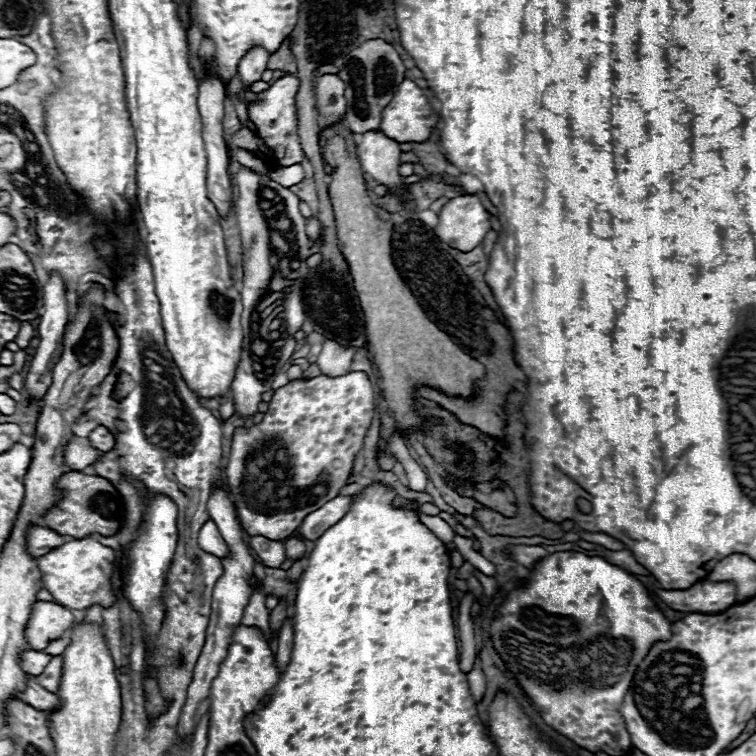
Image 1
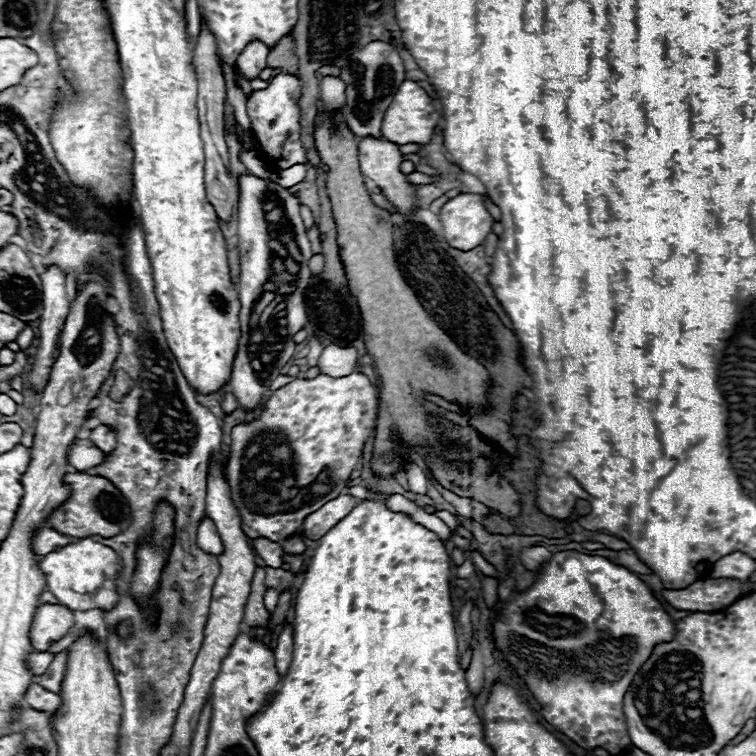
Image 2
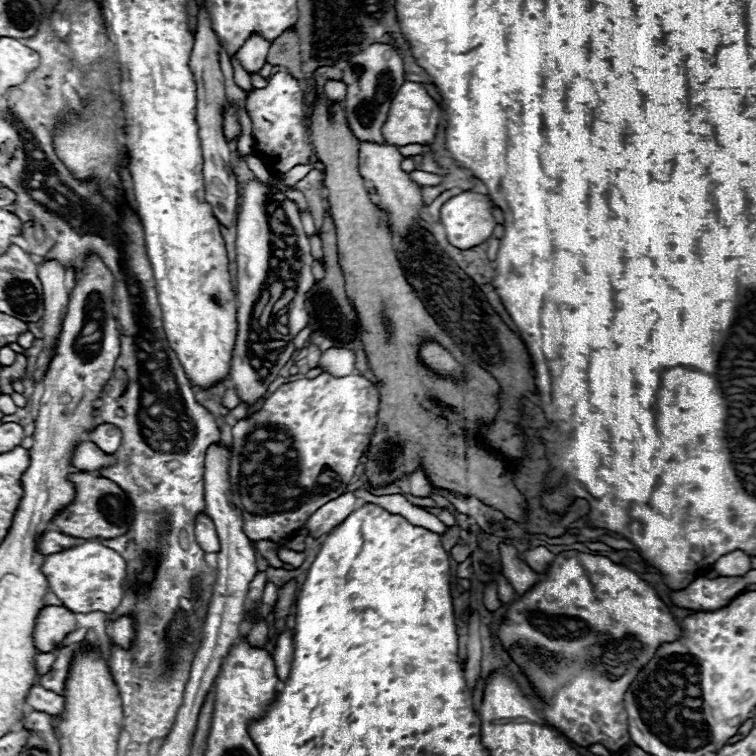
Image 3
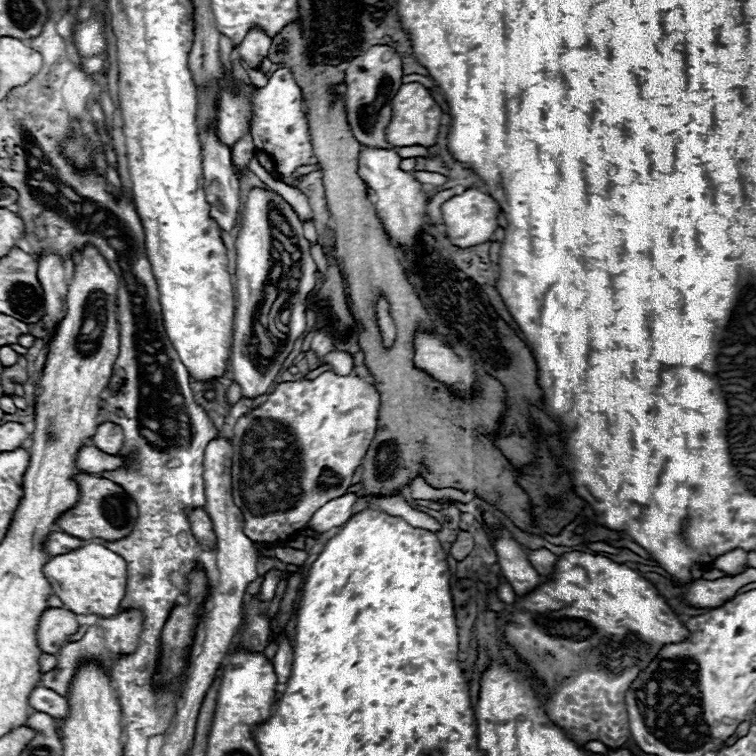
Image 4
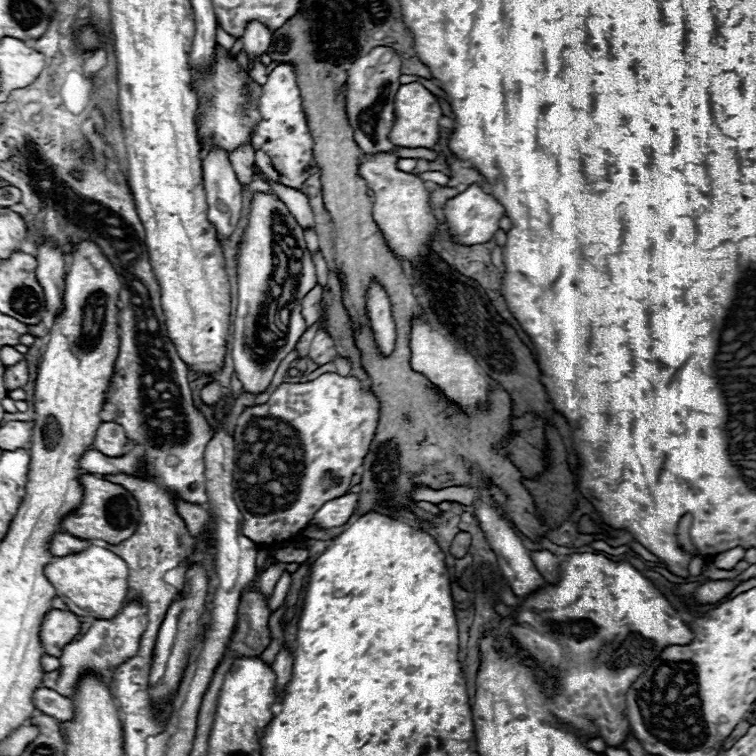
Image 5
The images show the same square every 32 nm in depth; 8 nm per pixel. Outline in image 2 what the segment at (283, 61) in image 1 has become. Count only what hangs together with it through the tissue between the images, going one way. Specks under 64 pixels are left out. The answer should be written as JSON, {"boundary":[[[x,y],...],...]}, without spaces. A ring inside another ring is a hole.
{"boundary":[[[286,34],[274,50],[268,54],[268,66],[270,68],[284,68],[288,74],[298,74],[298,56],[294,52],[294,38]]]}

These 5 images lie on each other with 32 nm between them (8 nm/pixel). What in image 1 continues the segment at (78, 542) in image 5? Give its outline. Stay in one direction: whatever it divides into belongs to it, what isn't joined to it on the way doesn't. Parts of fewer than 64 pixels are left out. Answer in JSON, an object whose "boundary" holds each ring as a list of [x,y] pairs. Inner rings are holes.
{"boundary":[[[30,526],[28,528],[28,534],[26,534],[26,546],[28,546],[28,552],[36,558],[36,556],[42,556],[46,552],[50,552],[52,548],[56,548],[58,544],[64,544],[66,540],[70,540],[68,536],[60,536],[48,528],[42,528],[42,526]]]}

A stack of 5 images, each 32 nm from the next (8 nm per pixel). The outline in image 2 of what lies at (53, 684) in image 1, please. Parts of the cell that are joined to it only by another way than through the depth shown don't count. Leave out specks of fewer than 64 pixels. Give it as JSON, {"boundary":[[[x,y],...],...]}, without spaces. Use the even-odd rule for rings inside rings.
{"boundary":[[[60,652],[60,654],[54,656],[48,670],[40,676],[35,676],[33,681],[40,684],[42,688],[50,690],[50,692],[60,692],[60,684],[62,684],[62,678],[64,678],[64,668],[66,668],[66,652]]]}

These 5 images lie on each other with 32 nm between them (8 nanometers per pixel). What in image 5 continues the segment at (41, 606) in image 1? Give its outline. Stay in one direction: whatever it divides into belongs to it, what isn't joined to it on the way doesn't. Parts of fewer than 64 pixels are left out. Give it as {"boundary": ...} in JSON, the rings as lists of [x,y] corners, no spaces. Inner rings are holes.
{"boundary":[[[52,608],[40,626],[40,642],[50,656],[58,656],[70,640],[80,632],[80,622],[78,616],[72,614],[70,610],[56,610]]]}

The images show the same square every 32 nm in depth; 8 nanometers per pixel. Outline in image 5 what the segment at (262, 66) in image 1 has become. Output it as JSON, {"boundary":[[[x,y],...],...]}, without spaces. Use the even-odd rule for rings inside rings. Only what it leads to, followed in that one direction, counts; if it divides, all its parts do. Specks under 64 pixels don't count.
{"boundary":[[[254,22],[254,24],[248,24],[242,40],[244,40],[242,52],[246,54],[246,58],[256,60],[256,58],[260,58],[262,54],[268,52],[272,36],[270,36],[270,32],[268,32],[268,28],[264,24]]]}

